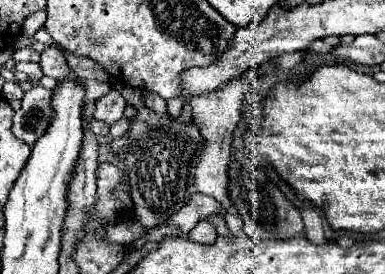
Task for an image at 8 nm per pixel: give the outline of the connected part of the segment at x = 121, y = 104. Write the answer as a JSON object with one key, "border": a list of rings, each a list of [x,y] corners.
{"border":[[[109,90],[105,96],[101,96],[97,102],[95,102],[95,118],[97,120],[103,120],[107,124],[113,124],[117,120],[123,118],[123,110],[125,110],[125,100],[123,96],[117,92],[117,90]]]}

